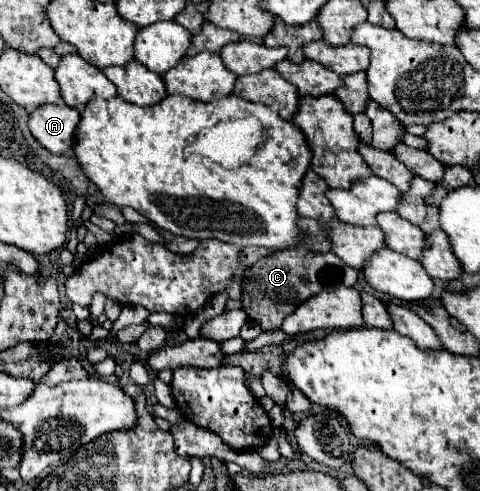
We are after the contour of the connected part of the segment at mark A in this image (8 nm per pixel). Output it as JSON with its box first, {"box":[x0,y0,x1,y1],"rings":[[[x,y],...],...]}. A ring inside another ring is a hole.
{"box":[30,104,80,154],"rings":[[[46,104],[30,114],[30,132],[52,154],[70,152],[76,144],[80,112],[66,104]]]}

